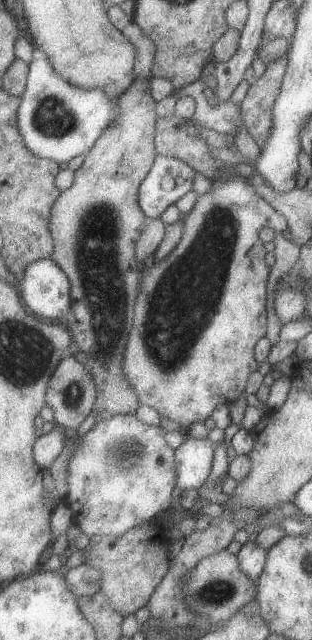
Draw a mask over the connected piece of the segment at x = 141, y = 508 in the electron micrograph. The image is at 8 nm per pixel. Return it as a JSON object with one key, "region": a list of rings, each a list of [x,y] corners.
{"region":[[[118,414],[112,416],[110,419],[97,421],[87,433],[84,433],[80,437],[73,437],[73,440],[77,443],[77,446],[74,449],[76,459],[72,457],[70,461],[70,467],[67,475],[68,491],[63,499],[63,503],[70,508],[73,523],[82,529],[84,535],[121,536],[127,531],[130,531],[133,527],[150,521],[154,517],[158,517],[171,507],[172,493],[174,493],[174,488],[177,484],[175,450],[173,447],[170,447],[169,443],[166,442],[160,427],[143,422],[136,416],[136,414]]]}

